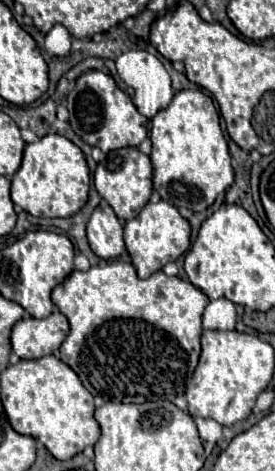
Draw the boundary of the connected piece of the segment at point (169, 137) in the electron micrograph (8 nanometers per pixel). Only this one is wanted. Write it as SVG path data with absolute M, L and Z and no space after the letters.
M199 89L179 91L167 109L151 119L149 139L153 143L153 189L163 201L177 209L205 211L219 193L233 183L231 155L219 127L219 115L213 101Z

